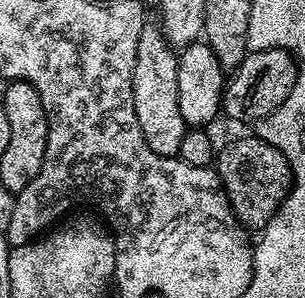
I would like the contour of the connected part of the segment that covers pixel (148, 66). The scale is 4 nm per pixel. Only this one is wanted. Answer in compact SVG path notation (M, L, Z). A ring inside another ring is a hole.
M146 21L143 33L139 33L139 49L133 70L133 104L135 117L139 117L139 129L143 129L143 141L160 155L176 157L183 141L187 124L179 113L178 52L165 40L165 32L156 22Z

